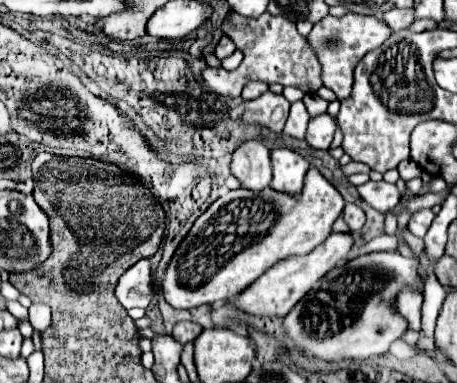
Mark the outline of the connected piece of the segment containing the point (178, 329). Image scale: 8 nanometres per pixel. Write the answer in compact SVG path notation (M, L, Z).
M178 322L178 324L174 326L172 336L174 336L180 344L188 344L188 342L194 342L194 340L200 336L202 330L204 330L204 328L202 328L200 324L194 324L194 322Z

